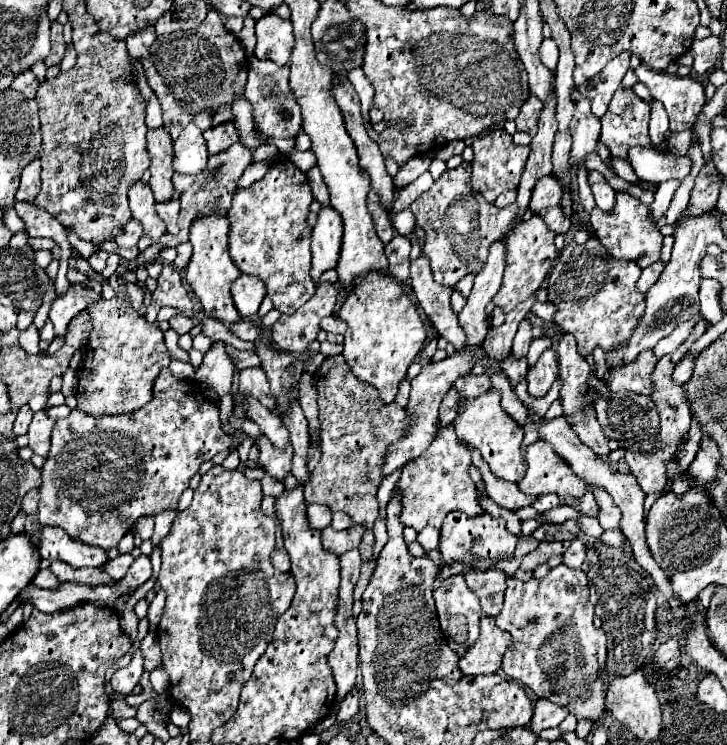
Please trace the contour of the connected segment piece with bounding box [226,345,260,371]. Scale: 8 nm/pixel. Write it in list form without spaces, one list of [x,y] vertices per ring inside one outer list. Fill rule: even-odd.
[[[226,345],[226,353],[228,353],[228,357],[232,359],[232,363],[234,363],[234,367],[236,367],[238,371],[260,365],[260,359],[258,359],[258,355],[256,355],[254,351],[238,351],[238,349]]]

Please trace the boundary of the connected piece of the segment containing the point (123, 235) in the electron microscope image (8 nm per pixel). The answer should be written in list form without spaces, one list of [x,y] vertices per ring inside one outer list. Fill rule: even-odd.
[[[130,219],[114,239],[118,245],[136,245],[140,235],[142,235],[142,225],[136,223],[136,219]]]

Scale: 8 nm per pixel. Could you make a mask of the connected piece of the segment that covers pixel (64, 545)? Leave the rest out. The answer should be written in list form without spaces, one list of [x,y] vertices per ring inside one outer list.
[[[42,527],[38,551],[42,559],[62,559],[72,567],[100,569],[104,563],[108,563],[104,549],[78,543],[70,539],[60,527]]]

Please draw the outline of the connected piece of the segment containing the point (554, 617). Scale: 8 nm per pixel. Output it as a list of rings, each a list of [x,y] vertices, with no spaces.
[[[560,565],[552,569],[544,579],[514,581],[514,587],[506,589],[504,609],[496,617],[496,625],[500,629],[506,629],[514,641],[514,651],[508,651],[502,661],[502,671],[508,679],[530,687],[538,697],[566,707],[578,721],[588,719],[592,723],[598,723],[598,719],[606,711],[606,685],[598,683],[606,679],[606,635],[602,629],[596,629],[592,625],[594,607],[588,597],[590,591],[586,573]]]

